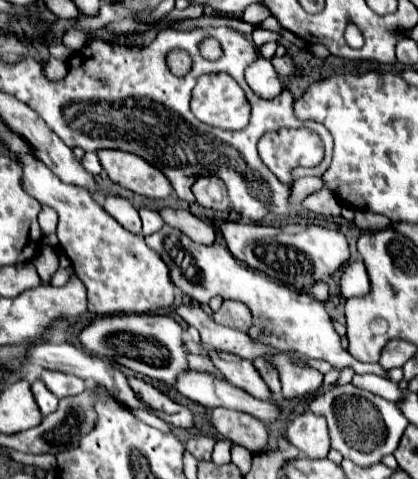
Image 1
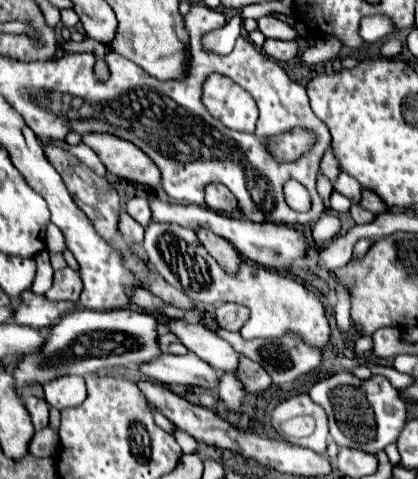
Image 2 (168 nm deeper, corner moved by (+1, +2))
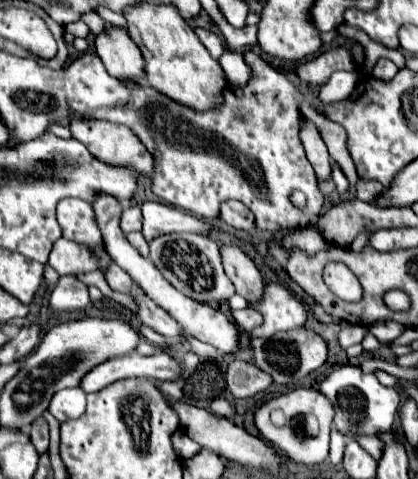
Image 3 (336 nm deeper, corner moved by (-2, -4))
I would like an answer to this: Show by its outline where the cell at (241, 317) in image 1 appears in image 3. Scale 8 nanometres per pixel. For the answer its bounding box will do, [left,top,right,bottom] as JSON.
[232,306,264,332]

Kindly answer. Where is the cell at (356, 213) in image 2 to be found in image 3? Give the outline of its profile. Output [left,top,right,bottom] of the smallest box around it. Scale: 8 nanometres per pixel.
[300,102,356,197]

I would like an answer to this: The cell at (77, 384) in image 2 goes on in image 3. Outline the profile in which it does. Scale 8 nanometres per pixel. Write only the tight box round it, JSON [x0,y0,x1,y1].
[48,388,86,424]

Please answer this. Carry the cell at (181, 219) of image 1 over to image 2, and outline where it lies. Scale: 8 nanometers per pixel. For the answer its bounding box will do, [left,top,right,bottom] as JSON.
[195,228,241,272]

